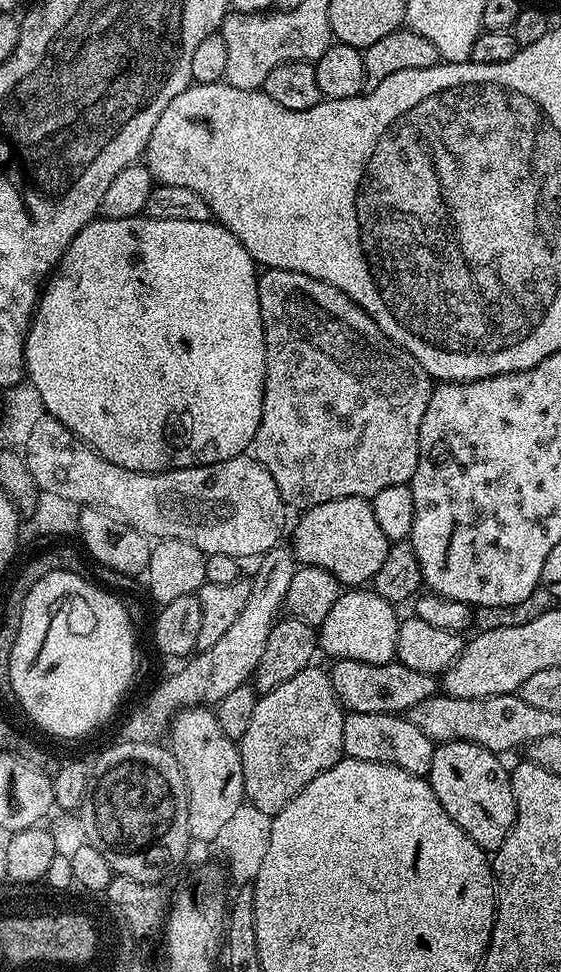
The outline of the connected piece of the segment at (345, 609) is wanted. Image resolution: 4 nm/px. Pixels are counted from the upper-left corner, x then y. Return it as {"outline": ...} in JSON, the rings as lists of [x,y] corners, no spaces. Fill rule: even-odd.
{"outline":[[[371,590],[341,591],[330,614],[318,625],[318,648],[336,660],[357,660],[371,664],[390,664],[396,660],[401,617],[386,598]]]}

